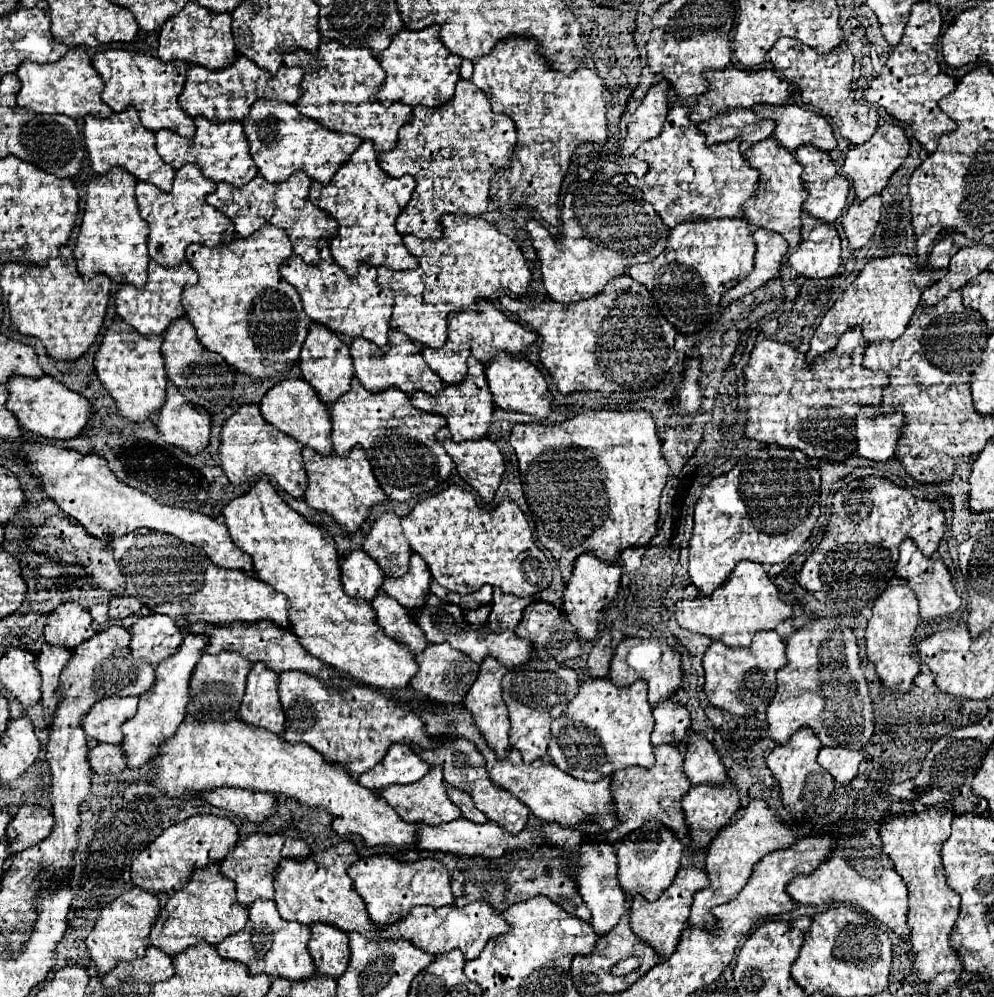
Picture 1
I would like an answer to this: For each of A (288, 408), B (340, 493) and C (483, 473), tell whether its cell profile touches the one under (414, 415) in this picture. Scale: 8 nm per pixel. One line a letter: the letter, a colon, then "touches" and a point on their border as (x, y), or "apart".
A: touches (330, 428)
B: touches (368, 461)
C: touches (443, 447)

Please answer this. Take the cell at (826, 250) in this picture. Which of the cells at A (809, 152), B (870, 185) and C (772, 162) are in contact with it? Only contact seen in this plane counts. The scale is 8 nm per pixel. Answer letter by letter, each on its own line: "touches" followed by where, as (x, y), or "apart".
A: touches (825, 222)
B: apart
C: touches (798, 246)

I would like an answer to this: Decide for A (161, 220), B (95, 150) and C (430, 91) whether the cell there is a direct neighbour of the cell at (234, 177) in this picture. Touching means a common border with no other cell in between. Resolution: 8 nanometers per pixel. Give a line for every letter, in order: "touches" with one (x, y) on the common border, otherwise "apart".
A: touches (199, 170)
B: touches (161, 156)
C: apart

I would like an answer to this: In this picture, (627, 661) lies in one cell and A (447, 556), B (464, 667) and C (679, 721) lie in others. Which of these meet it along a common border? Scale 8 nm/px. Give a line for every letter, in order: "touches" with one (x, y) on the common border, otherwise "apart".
A: apart
B: apart
C: touches (661, 700)

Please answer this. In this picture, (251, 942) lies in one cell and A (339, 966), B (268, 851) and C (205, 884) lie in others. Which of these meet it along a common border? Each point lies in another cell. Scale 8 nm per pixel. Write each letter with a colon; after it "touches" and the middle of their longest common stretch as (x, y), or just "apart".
A: touches (309, 951)
B: touches (259, 898)
C: touches (238, 930)

